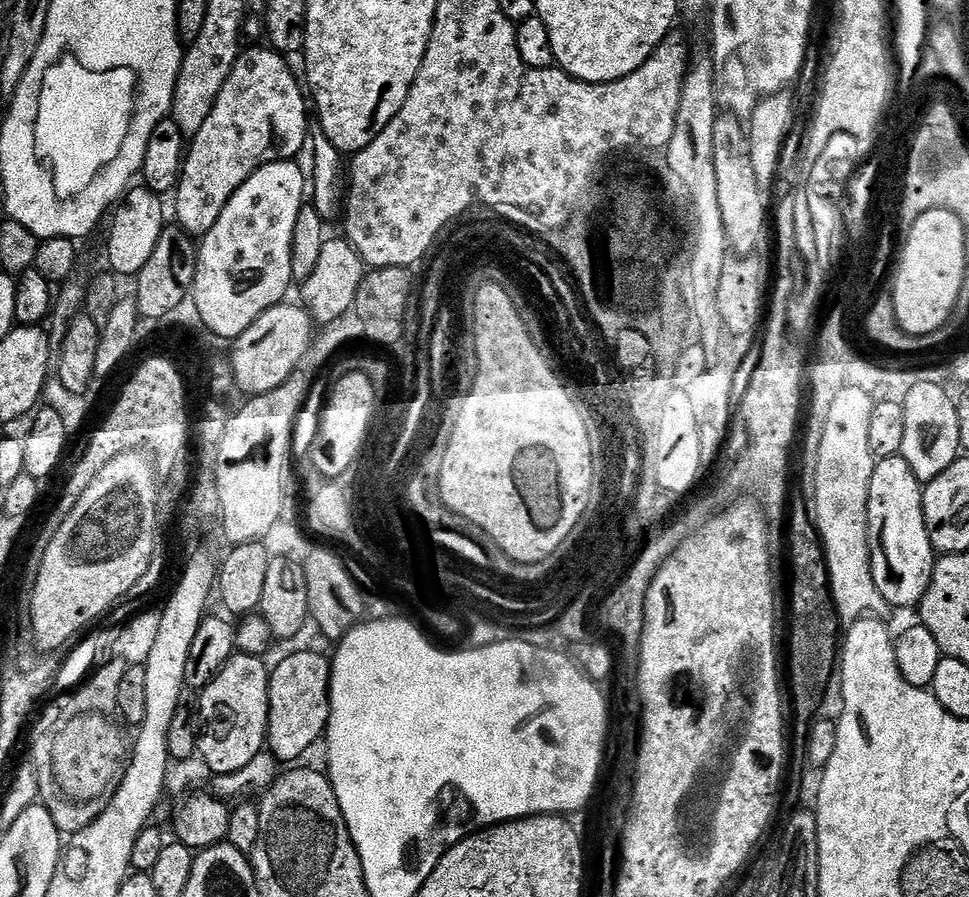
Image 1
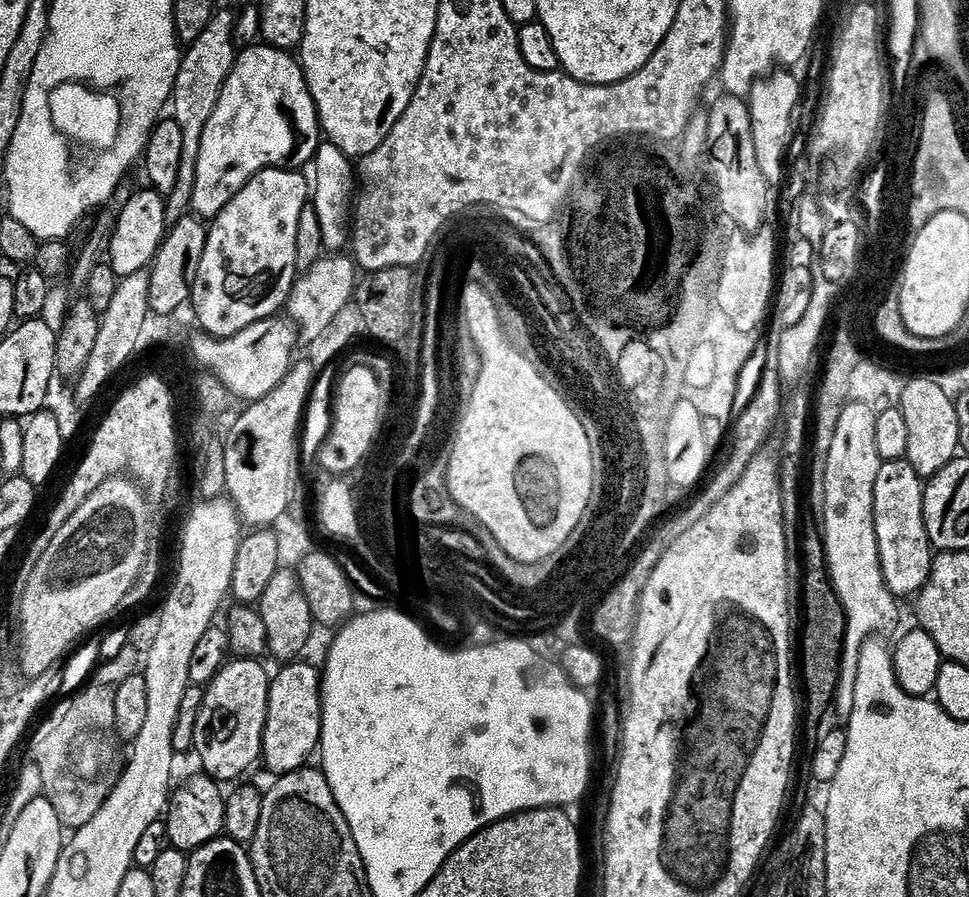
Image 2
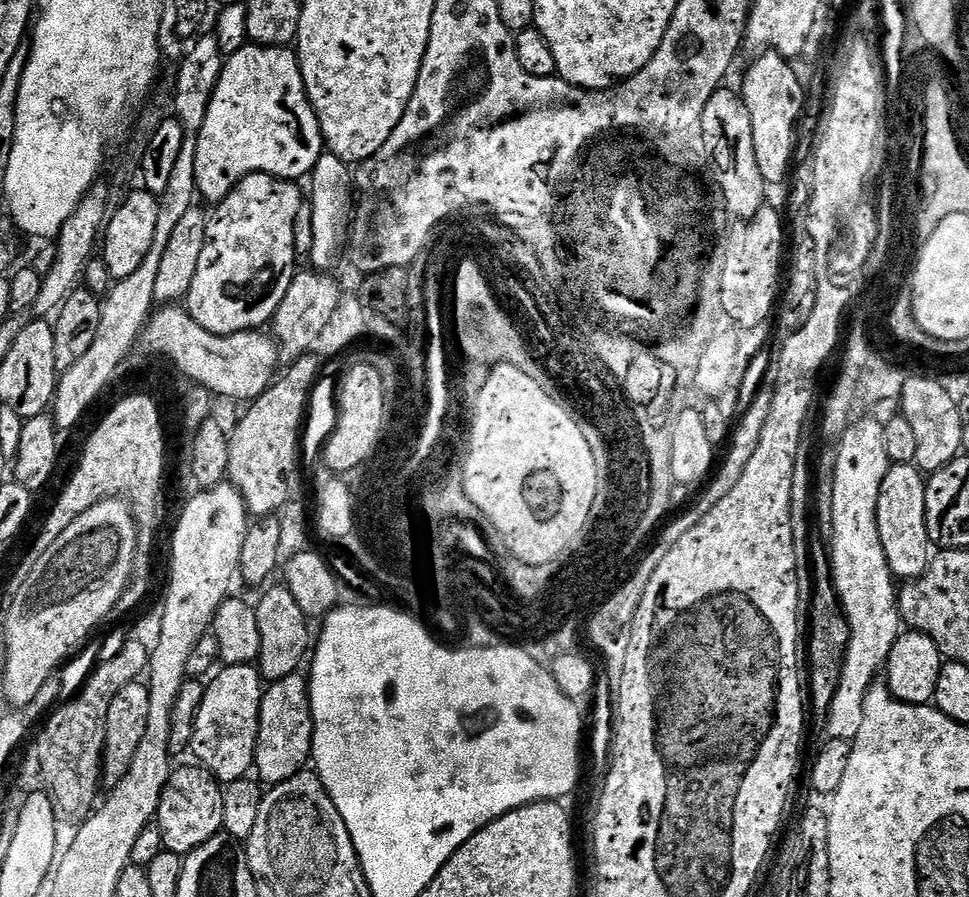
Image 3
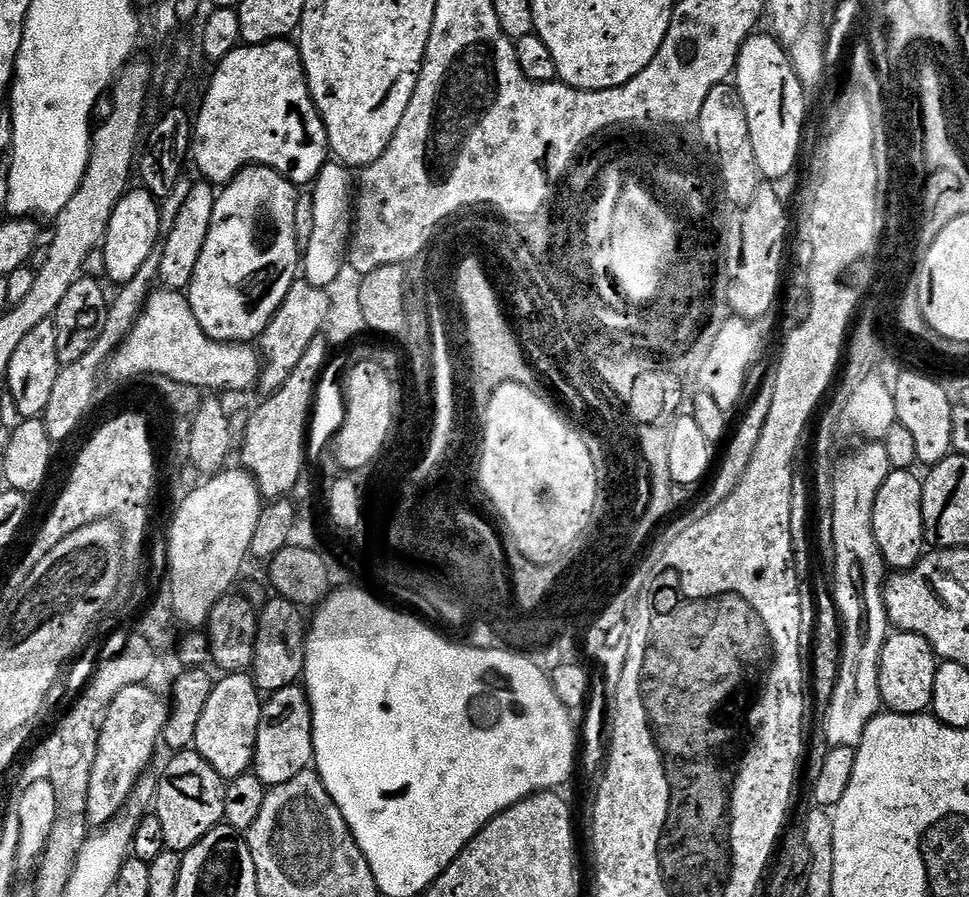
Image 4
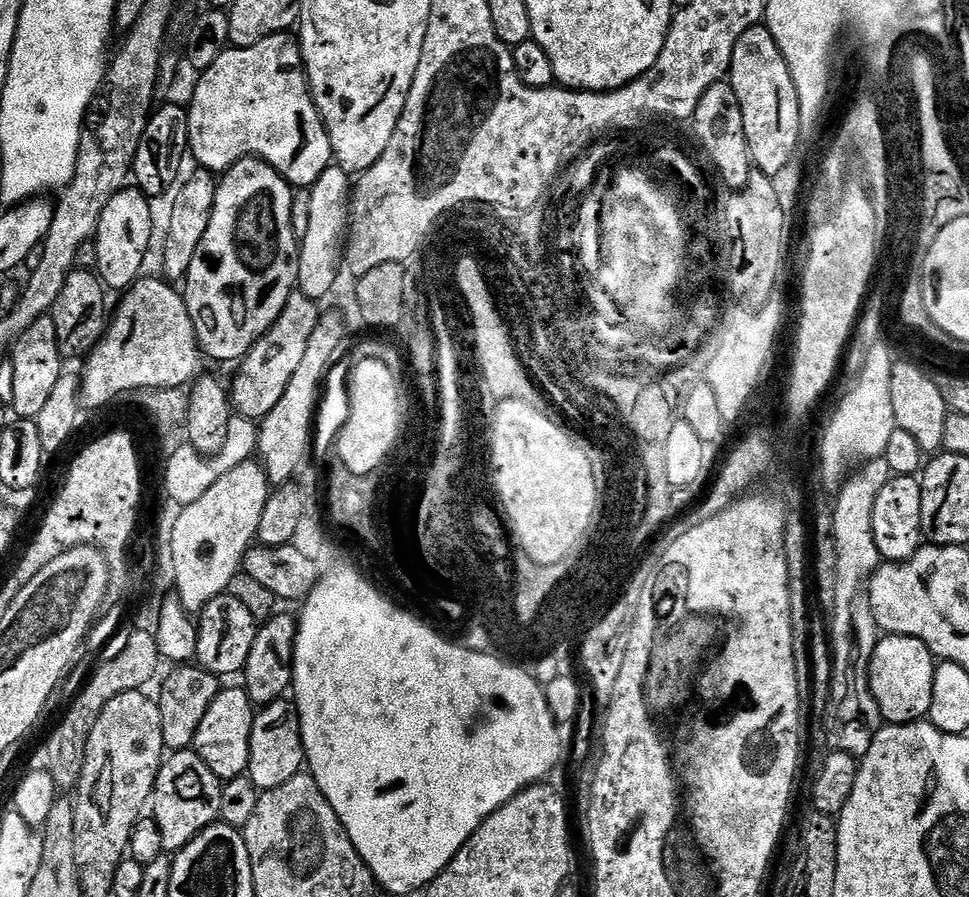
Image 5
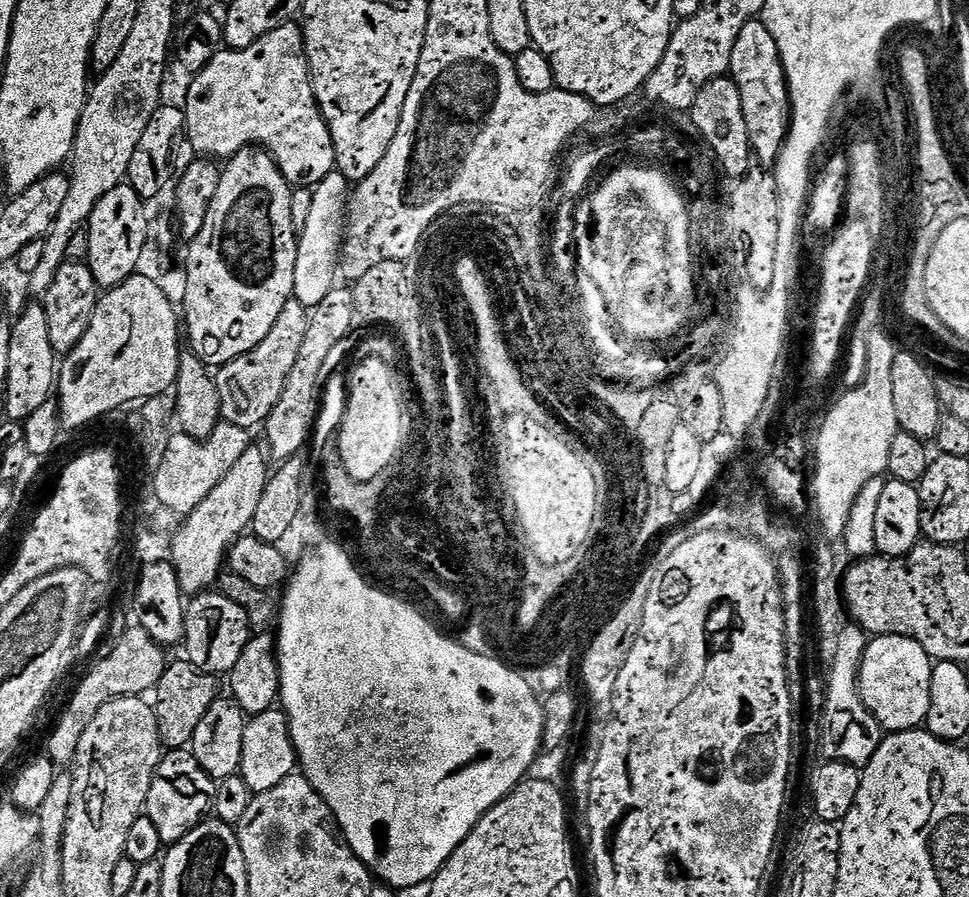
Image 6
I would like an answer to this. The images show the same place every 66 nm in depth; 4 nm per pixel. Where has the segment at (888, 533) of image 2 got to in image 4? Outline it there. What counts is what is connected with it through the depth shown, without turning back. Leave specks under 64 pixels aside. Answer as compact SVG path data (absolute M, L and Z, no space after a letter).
M894 470L882 482L882 490L878 490L878 498L874 502L874 538L878 542L878 550L884 556L884 563L892 570L907 570L920 561L926 552L924 538L924 519L922 518L922 494L924 493L923 479L912 470Z

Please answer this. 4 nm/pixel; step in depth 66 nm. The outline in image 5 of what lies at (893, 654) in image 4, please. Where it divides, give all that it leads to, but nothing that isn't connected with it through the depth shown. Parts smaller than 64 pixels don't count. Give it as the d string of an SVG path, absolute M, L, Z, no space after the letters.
M885 635L876 644L868 678L878 702L881 719L888 724L911 724L927 717L933 702L933 674L936 659L921 639Z

